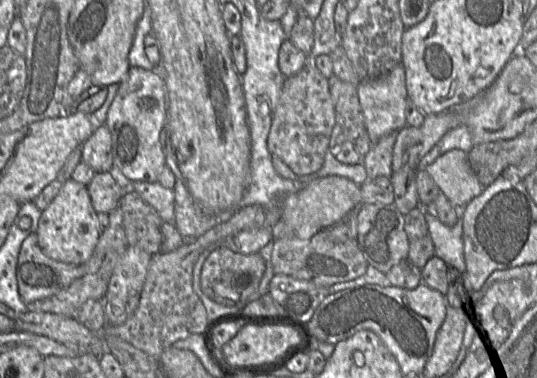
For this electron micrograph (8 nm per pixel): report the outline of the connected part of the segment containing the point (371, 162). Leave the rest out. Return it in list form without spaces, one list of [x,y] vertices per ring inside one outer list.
[[[391,133],[371,144],[370,150],[362,158],[362,164],[367,172],[367,180],[373,181],[379,176],[391,178],[392,175],[392,153],[397,133]]]

